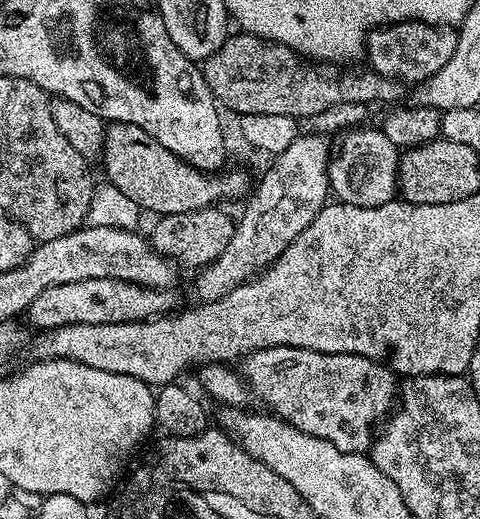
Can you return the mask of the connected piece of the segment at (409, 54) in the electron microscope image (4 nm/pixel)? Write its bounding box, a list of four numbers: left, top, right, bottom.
[366,21,458,84]

